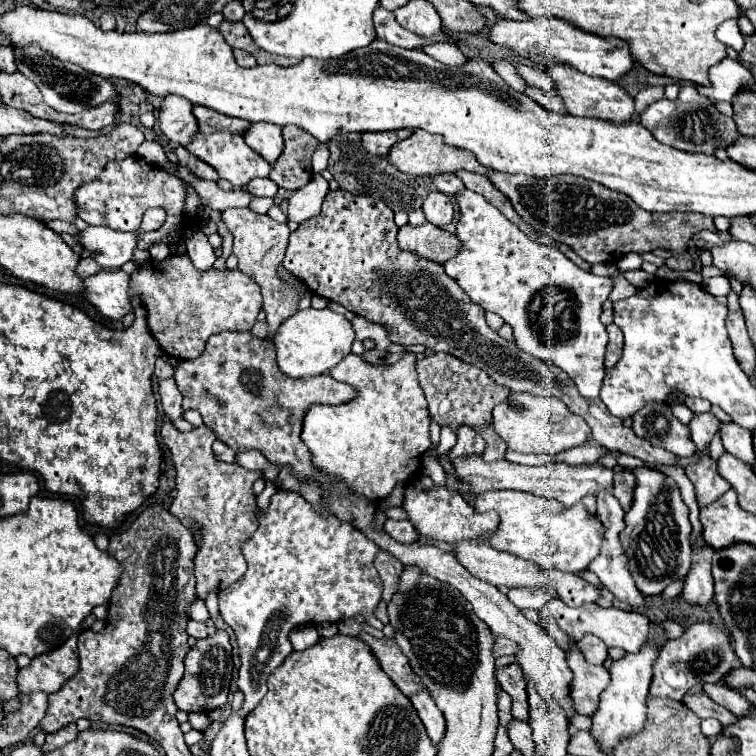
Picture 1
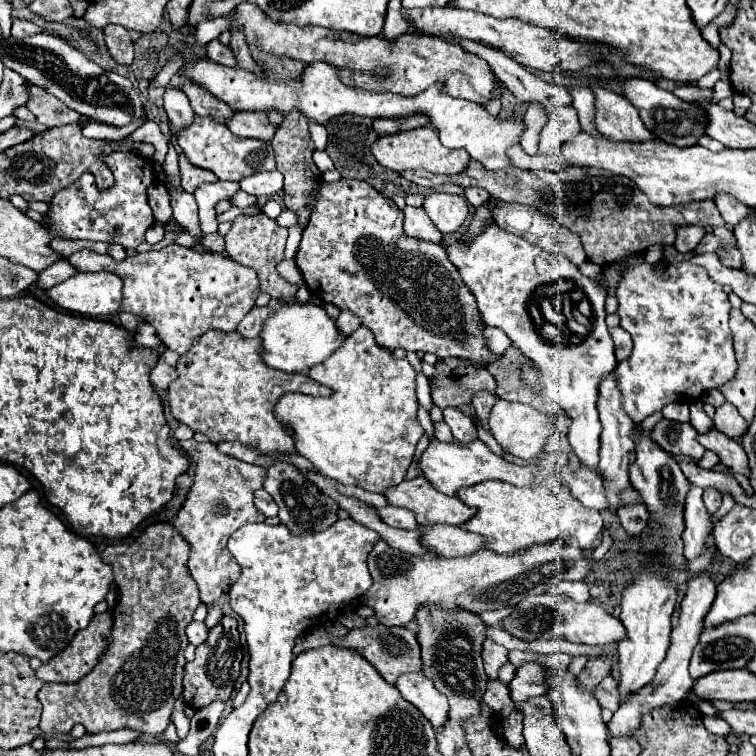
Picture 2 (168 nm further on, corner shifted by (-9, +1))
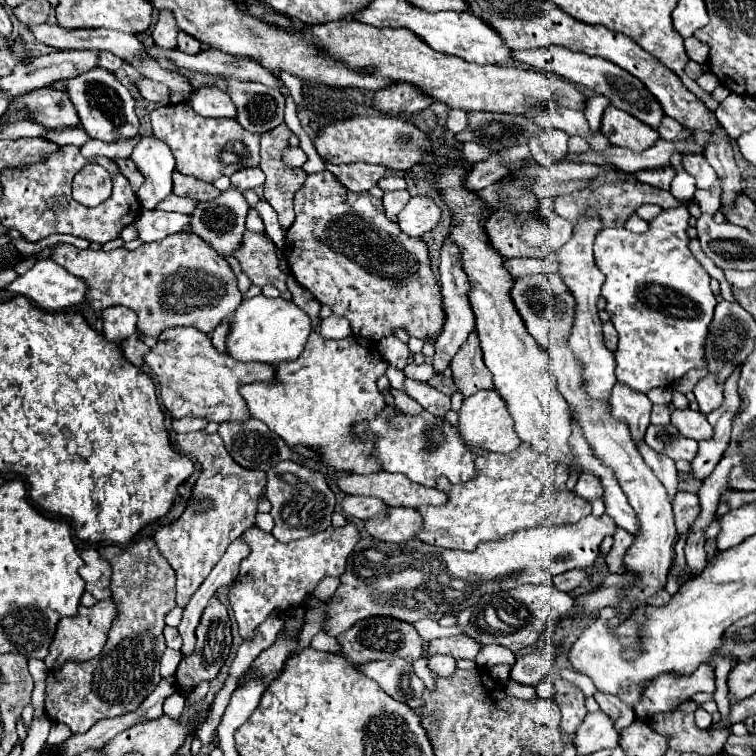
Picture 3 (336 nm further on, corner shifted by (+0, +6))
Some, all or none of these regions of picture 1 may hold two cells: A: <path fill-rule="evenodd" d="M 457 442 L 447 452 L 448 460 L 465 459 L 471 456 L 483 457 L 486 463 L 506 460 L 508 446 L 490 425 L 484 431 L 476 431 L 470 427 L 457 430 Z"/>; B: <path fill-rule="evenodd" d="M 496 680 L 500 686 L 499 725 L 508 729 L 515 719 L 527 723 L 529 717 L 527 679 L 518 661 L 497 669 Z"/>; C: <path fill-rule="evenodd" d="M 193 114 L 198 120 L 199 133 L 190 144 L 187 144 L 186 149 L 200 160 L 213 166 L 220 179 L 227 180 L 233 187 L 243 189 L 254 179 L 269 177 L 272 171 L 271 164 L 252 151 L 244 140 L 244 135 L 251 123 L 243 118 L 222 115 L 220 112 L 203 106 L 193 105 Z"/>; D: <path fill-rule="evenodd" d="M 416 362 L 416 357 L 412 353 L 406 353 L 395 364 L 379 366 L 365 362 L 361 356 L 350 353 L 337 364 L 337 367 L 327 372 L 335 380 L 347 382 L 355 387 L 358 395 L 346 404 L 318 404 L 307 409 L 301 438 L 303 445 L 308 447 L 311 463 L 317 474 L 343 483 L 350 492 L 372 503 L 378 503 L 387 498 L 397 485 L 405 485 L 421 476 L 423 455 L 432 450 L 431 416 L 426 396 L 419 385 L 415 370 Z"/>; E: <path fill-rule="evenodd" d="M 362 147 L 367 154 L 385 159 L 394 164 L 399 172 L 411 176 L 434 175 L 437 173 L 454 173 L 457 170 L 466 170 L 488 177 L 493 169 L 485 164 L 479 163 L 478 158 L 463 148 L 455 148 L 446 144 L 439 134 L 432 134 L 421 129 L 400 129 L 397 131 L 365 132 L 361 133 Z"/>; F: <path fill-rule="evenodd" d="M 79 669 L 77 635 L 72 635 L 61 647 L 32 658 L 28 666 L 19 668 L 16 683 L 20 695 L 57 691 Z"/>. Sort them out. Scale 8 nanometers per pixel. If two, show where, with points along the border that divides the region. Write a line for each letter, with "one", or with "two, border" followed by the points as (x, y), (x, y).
A: two, border (481, 431), (481, 436), (485, 442), (483, 457)
B: two, border (500, 689), (511, 700), (511, 715), (514, 719)
C: two, border (199, 133), (208, 134), (221, 130), (238, 133), (243, 137)
D: one
E: two, border (413, 129), (408, 137), (399, 141), (389, 151), (386, 157)
F: one

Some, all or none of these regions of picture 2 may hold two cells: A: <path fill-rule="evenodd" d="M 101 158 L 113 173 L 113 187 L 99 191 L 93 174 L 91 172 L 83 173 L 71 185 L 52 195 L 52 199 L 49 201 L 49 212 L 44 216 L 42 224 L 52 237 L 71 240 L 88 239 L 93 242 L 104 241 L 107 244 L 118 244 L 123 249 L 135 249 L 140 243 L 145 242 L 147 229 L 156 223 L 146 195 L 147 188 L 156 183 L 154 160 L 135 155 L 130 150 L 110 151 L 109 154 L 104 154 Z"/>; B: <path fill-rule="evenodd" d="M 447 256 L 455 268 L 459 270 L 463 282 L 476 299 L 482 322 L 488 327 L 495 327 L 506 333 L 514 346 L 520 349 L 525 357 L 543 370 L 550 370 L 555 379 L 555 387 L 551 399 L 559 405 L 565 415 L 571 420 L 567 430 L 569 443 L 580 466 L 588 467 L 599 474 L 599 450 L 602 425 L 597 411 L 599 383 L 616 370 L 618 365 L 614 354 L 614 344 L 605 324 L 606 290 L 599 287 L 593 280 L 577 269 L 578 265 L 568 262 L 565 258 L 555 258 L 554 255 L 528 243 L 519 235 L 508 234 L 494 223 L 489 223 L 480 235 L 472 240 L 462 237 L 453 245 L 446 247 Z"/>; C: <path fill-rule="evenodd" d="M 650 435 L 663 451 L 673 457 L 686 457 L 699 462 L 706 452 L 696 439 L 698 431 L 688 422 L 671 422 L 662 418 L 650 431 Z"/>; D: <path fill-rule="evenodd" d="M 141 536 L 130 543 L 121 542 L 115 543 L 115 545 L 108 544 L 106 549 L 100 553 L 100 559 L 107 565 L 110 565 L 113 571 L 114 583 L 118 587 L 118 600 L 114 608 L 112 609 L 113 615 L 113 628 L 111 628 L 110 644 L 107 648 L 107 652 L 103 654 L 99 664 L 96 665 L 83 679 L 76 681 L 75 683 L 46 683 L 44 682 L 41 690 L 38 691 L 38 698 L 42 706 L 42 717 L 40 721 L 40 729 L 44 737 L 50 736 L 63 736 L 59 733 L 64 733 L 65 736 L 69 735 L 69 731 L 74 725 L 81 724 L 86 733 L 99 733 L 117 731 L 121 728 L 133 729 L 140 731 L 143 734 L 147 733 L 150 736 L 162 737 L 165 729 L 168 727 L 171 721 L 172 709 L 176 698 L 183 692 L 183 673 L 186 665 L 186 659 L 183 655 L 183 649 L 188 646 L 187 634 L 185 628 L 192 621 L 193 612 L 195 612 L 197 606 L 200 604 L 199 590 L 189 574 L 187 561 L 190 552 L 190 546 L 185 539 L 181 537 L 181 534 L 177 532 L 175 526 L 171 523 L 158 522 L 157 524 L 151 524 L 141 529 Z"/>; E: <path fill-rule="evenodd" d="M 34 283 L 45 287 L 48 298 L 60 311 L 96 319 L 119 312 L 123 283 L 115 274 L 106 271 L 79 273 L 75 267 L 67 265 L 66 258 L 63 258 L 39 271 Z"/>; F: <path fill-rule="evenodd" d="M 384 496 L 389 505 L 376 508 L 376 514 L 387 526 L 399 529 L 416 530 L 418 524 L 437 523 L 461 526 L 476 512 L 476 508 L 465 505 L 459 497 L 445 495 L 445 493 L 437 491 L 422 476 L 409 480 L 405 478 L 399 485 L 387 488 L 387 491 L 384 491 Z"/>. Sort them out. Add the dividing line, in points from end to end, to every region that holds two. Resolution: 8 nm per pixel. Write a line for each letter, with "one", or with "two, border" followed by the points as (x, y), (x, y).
A: one
B: one
C: one
D: one
E: two, border (75, 272), (60, 282), (45, 288)
F: two, border (389, 505), (407, 508), (414, 515), (414, 519), (418, 523)

